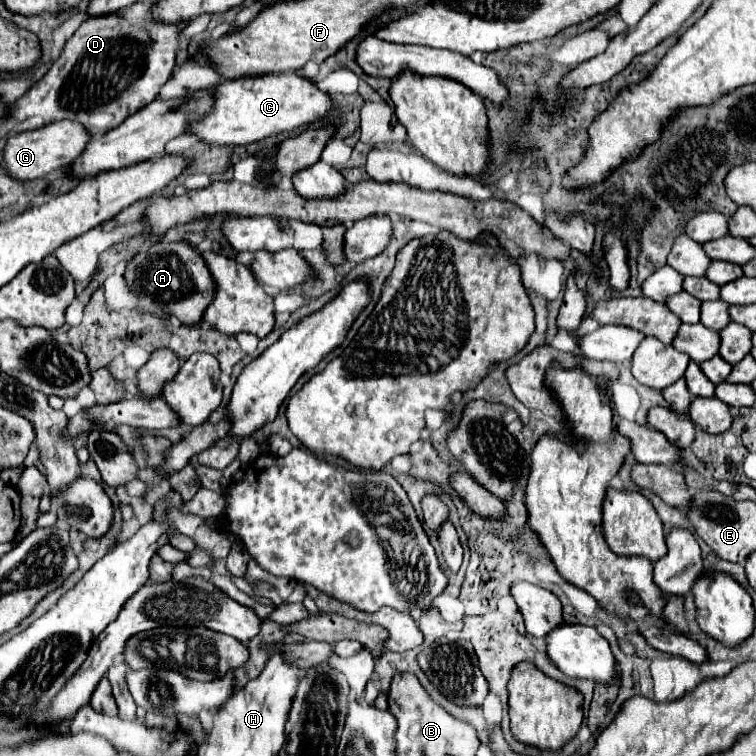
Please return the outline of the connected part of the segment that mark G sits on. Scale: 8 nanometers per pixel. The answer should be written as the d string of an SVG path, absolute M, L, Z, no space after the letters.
M54 122L50 126L44 126L32 132L14 134L4 144L2 168L10 178L24 180L24 182L46 178L56 170L68 170L74 164L74 158L78 158L78 154L86 148L88 140L90 136L76 122Z

